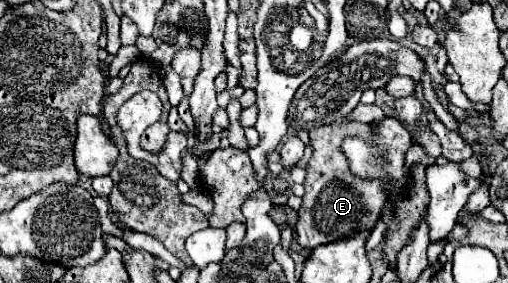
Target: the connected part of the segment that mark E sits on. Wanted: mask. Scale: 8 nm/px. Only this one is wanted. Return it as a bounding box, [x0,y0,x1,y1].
[295,121,389,249]

